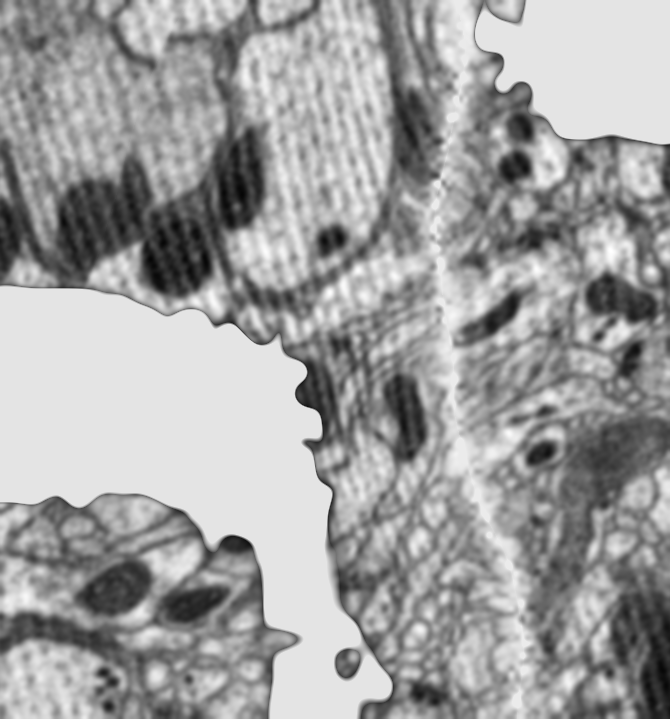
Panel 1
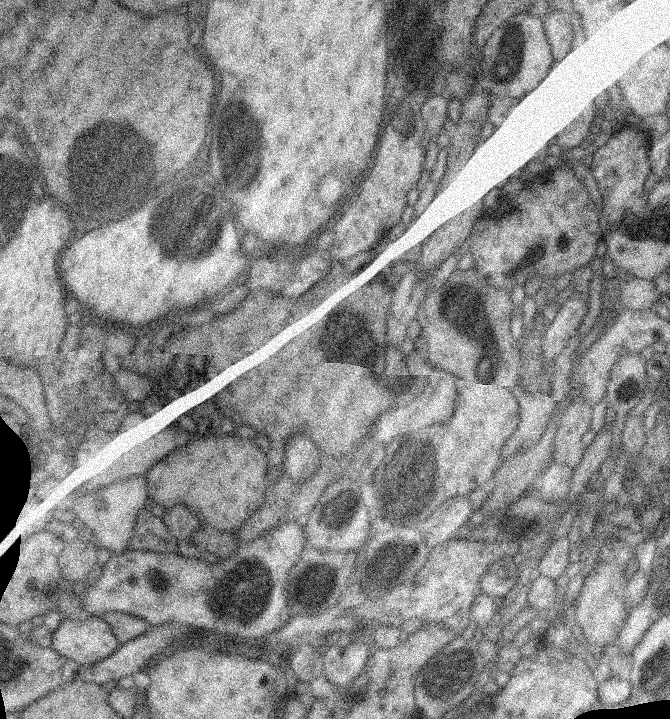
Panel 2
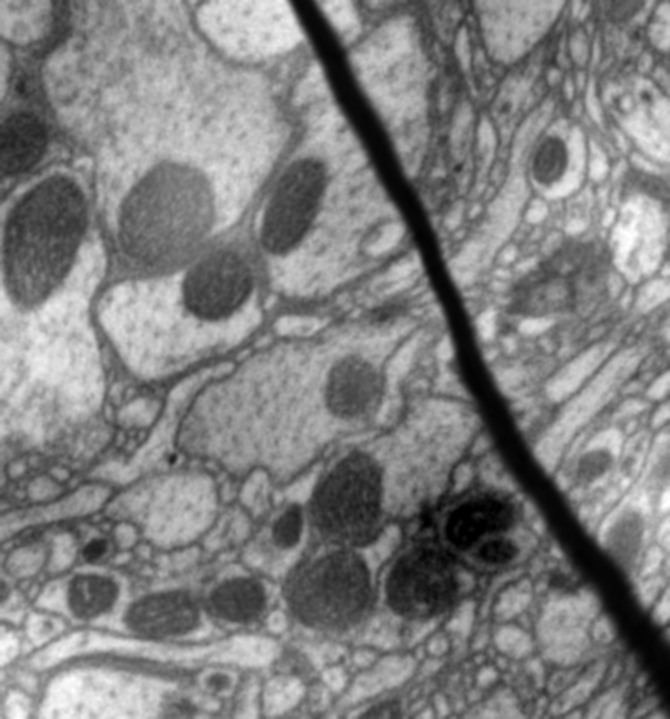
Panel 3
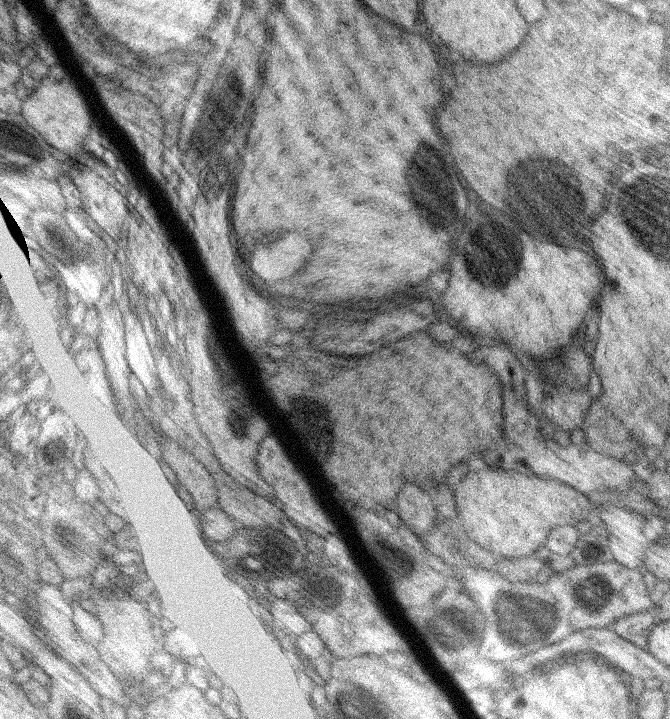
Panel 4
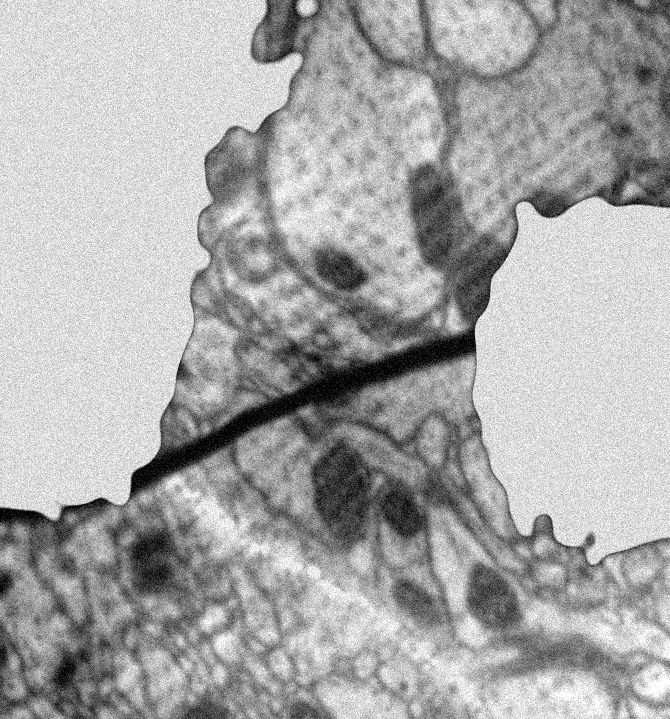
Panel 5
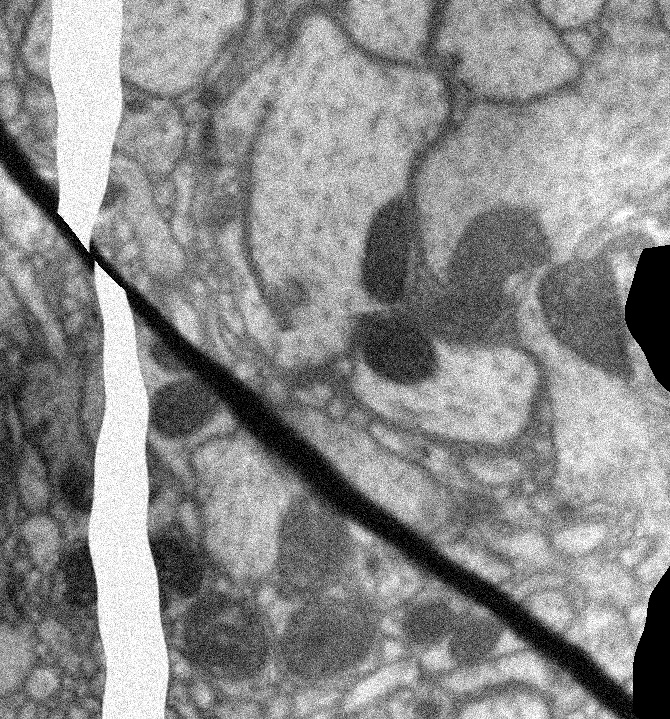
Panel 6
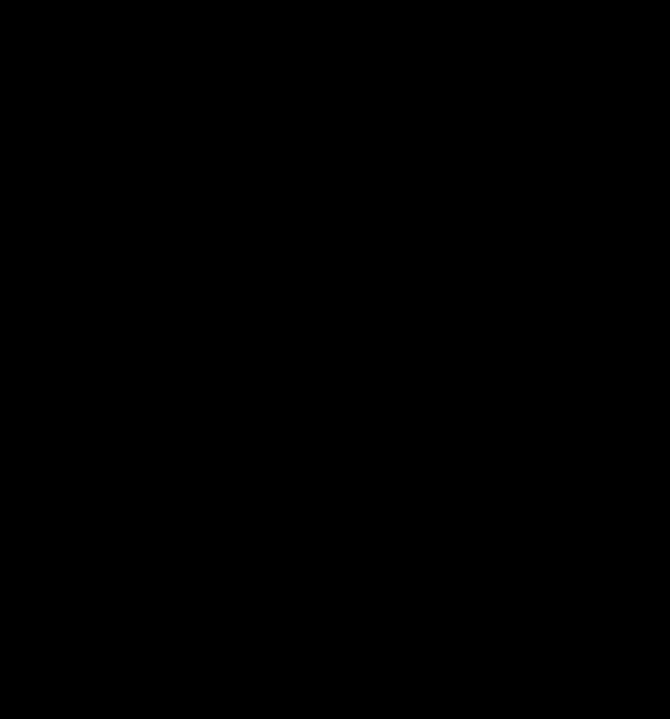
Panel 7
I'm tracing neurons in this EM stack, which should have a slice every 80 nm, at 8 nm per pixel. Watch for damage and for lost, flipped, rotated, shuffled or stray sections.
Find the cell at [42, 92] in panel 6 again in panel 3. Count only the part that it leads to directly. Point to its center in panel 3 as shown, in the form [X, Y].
[519, 89]

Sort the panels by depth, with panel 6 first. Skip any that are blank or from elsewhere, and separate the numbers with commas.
6, 3, 4, 2, 1, 5

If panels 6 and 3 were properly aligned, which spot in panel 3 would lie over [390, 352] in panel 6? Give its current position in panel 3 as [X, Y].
[220, 293]

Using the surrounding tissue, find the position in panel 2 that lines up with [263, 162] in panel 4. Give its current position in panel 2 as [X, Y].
[359, 102]

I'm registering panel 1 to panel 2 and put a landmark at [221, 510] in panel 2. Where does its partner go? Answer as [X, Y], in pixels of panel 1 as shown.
[120, 522]

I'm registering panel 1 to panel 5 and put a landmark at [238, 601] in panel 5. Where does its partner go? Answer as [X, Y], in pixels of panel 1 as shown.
[396, 598]

